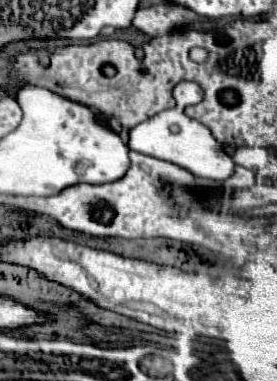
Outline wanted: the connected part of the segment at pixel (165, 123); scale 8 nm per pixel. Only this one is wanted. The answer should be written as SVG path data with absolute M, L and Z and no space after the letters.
M182 107L162 111L130 129L128 147L142 155L150 155L180 165L182 169L188 169L192 175L212 181L224 181L234 173L232 157L224 153L222 145L212 137L210 129L200 125L196 119L186 117Z

